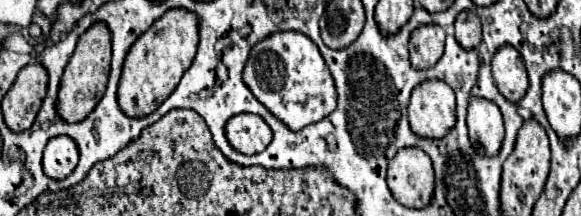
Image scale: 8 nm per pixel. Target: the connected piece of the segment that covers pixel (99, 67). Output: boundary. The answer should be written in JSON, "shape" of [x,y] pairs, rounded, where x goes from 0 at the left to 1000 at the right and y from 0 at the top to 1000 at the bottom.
{"shape":[[[169,102],[155,120],[134,185],[131,231],[124,269],[117,278],[117,306],[110,315],[110,343],[103,361],[103,417],[100,417],[100,472],[96,472],[96,519],[100,537],[117,565],[131,574],[141,565],[172,472],[182,417],[186,343],[189,343],[189,259],[193,259],[193,204],[189,204],[189,139],[182,111]]]}

